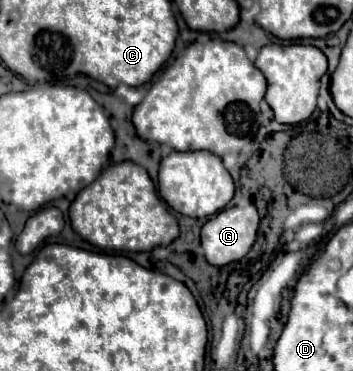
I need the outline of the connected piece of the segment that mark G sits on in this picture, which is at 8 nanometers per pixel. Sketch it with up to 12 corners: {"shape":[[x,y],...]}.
{"shape":[[252,205],[228,207],[202,227],[206,261],[240,261],[260,217]]}

